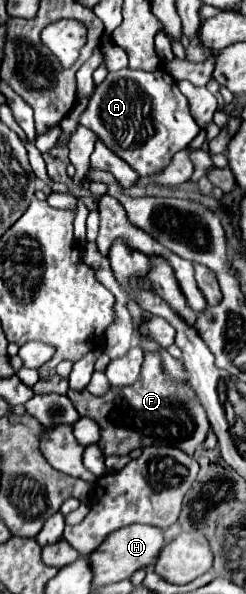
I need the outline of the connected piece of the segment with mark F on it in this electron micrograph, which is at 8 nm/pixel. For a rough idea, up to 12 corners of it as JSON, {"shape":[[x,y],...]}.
{"shape":[[144,356],[130,386],[68,390],[104,456],[192,454],[210,430],[190,382]]}

